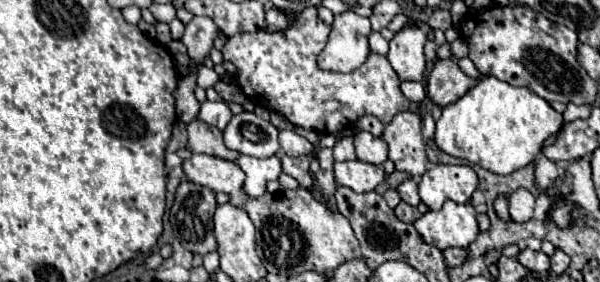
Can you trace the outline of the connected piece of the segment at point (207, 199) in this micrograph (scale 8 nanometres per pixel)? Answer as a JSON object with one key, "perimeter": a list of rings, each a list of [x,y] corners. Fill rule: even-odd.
{"perimeter":[[[183,180],[177,188],[175,194],[175,202],[171,208],[171,226],[175,230],[177,240],[181,242],[181,246],[193,254],[207,254],[207,252],[215,252],[217,250],[217,242],[215,242],[215,234],[213,234],[213,212],[217,202],[225,204],[227,200],[231,200],[229,194],[221,192],[217,194],[215,200],[215,192],[211,188],[205,188],[201,184],[195,184],[191,180]]]}

